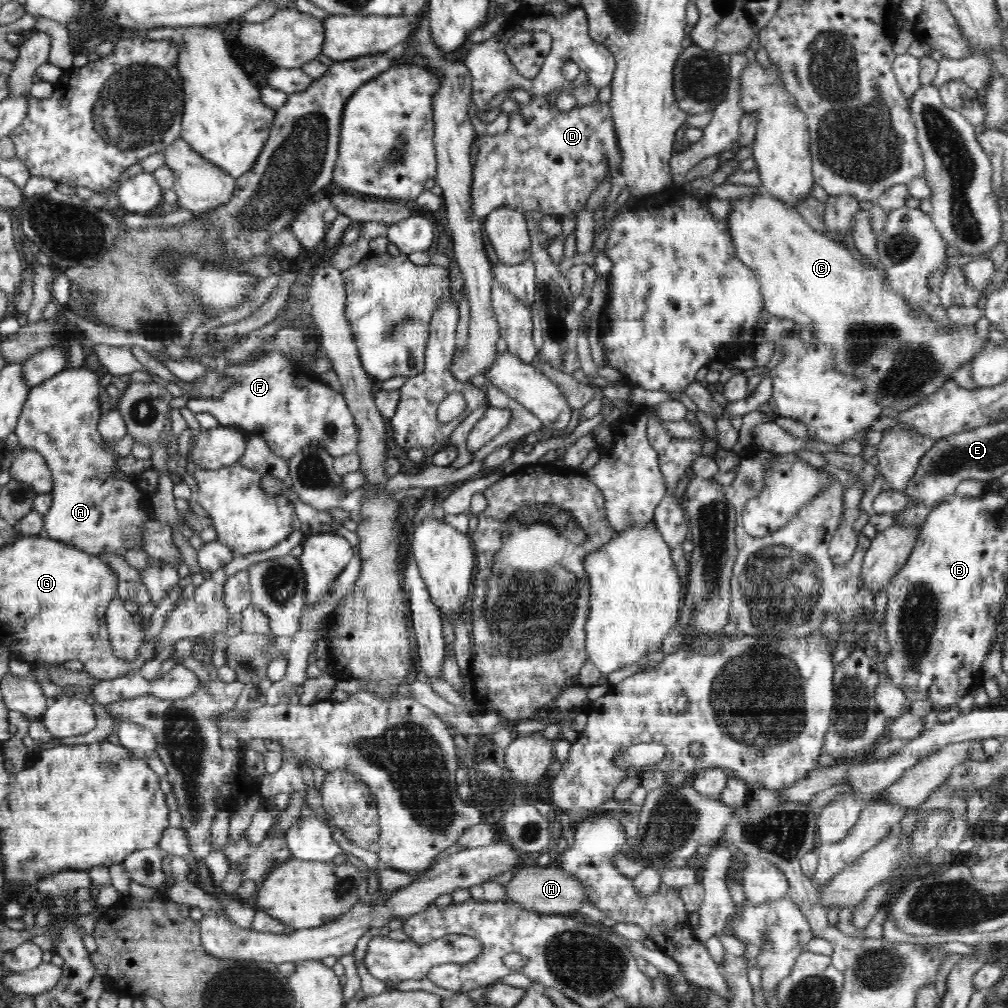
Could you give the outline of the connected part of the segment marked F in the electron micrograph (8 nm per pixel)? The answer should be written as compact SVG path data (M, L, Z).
M269 351L266 353L259 353L259 356L255 357L254 361L246 362L244 364L232 364L231 366L227 366L224 370L224 376L234 377L236 382L224 392L224 396L220 396L220 398L196 398L189 399L186 407L192 410L192 412L200 413L200 412L209 412L213 414L220 425L227 427L234 427L235 429L240 429L246 433L249 437L253 436L262 436L262 438L266 439L268 445L270 445L270 449L272 449L272 453L274 455L278 455L278 457L282 457L286 459L288 462L289 458L292 458L292 455L295 455L297 452L300 452L306 445L310 443L318 443L318 445L322 445L326 451L333 456L333 458L344 456L350 453L354 453L356 447L358 446L359 432L357 432L357 426L355 425L355 420L353 419L352 413L348 408L347 402L345 401L344 395L342 393L338 393L329 387L327 383L322 380L316 381L309 378L309 376L303 372L304 366L298 364L298 362L290 362L287 358L282 356L278 351Z

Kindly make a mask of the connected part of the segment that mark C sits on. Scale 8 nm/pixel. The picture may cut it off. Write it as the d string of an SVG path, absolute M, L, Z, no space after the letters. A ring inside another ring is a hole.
M761 191L756 193L753 197L740 197L740 200L731 202L732 214L728 216L726 222L728 232L730 233L733 245L735 246L736 256L740 259L740 262L751 268L760 281L762 299L764 299L765 312L768 315L774 315L779 318L785 318L793 320L794 325L800 324L800 326L806 326L806 324L813 324L812 338L820 343L825 344L829 348L833 349L835 353L834 369L840 371L842 375L855 376L858 381L862 381L866 385L866 389L870 393L874 393L876 397L876 403L882 408L895 408L898 414L905 410L911 409L915 404L920 404L924 399L928 398L932 393L940 390L950 378L951 374L958 367L967 362L973 362L976 360L976 356L980 352L984 352L984 346L988 344L989 338L978 338L975 334L975 324L960 324L953 323L952 326L941 326L937 320L932 317L924 317L919 315L913 310L909 303L906 302L906 298L898 293L895 293L888 284L888 280L884 278L877 269L865 268L857 259L852 257L852 254L842 244L837 244L836 241L832 241L830 237L826 237L824 233L820 233L818 229L810 227L799 214L798 211L791 210L786 202L777 200L776 197Z

